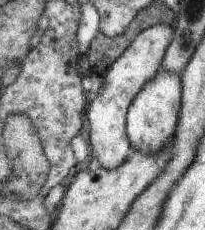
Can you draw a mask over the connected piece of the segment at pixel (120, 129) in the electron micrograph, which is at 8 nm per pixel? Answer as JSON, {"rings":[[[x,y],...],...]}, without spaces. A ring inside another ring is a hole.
{"rings":[[[165,24],[153,26],[145,31],[133,40],[133,43],[121,54],[120,58],[110,67],[110,70],[105,74],[105,82],[101,86],[97,95],[92,96],[93,100],[90,100],[89,106],[87,106],[87,120],[91,125],[89,130],[89,145],[93,148],[93,158],[99,162],[100,168],[107,168],[107,170],[113,170],[117,166],[121,166],[127,158],[133,152],[133,146],[129,142],[129,136],[127,136],[126,115],[133,102],[133,98],[141,92],[141,88],[153,80],[155,76],[161,71],[161,64],[165,56],[165,52],[169,47],[169,44],[173,41],[174,30],[165,26]]]}

